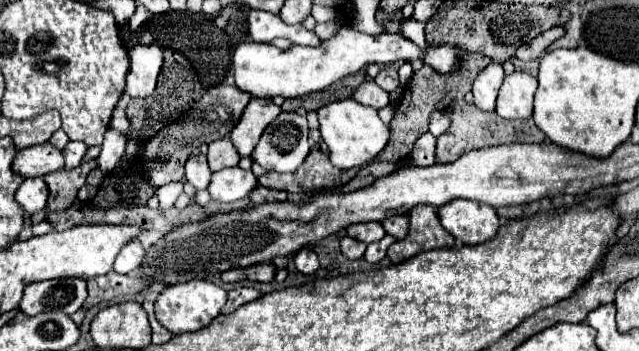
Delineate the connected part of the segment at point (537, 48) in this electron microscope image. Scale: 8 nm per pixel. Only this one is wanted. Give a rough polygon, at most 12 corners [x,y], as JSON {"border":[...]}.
{"border":[[553,27],[519,47],[515,57],[535,61],[553,41],[565,35],[563,27]]}

